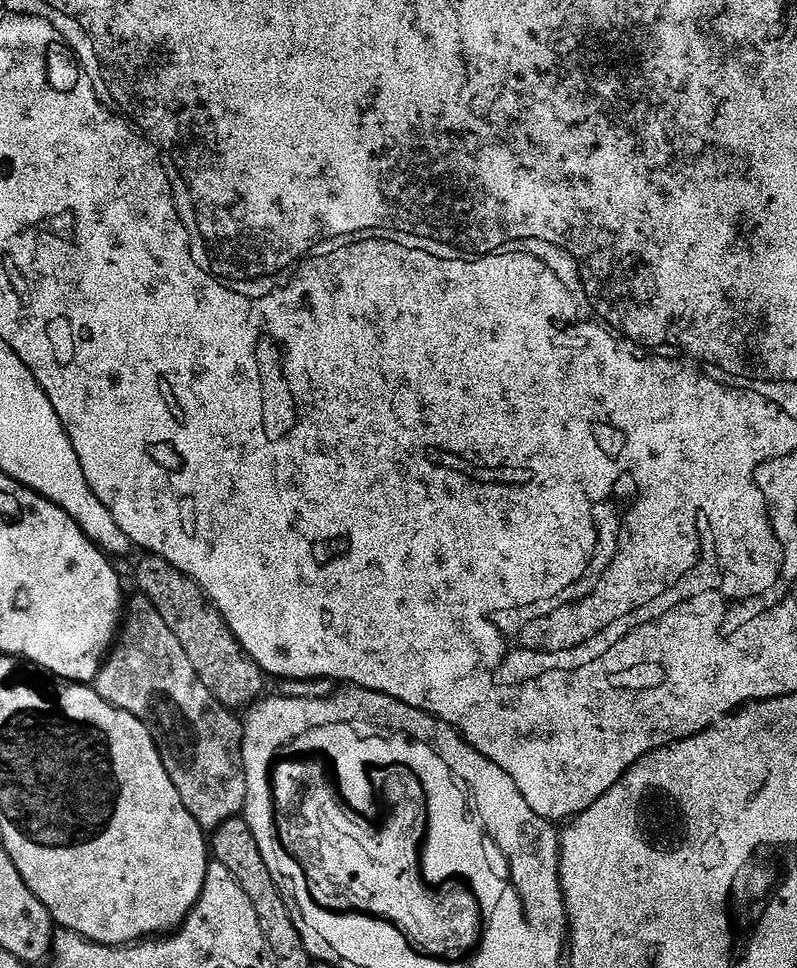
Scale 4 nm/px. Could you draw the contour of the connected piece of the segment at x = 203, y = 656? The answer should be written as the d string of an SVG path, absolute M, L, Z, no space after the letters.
M143 553L134 564L134 580L137 591L154 603L155 608L166 626L173 631L199 681L223 705L238 712L249 709L257 703L264 690L266 674L256 662L250 658L242 644L235 638L230 626L222 618L221 612L210 603L205 593L193 579L182 574L176 567L170 565L161 556L152 553Z

